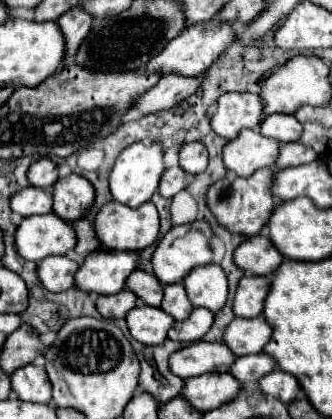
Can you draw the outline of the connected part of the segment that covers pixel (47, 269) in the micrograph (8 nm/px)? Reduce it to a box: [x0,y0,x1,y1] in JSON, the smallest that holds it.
[38,256,80,292]

